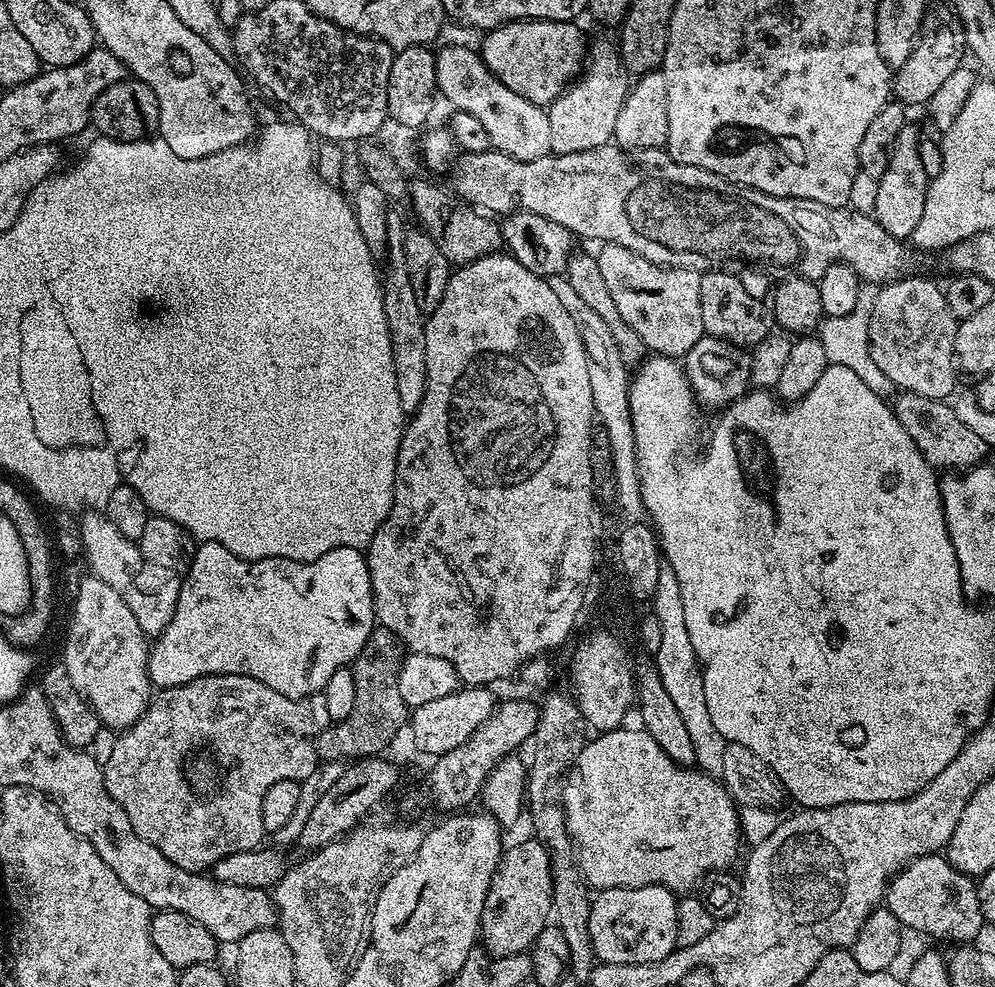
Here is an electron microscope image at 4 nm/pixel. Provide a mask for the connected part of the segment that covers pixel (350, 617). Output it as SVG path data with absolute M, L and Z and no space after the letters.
M205 540L197 543L190 566L183 573L178 602L166 630L151 645L148 676L157 689L163 690L203 676L238 674L254 678L270 690L286 694L286 698L303 701L308 698L304 696L323 693L334 670L351 665L377 624L370 570L359 548L326 550L322 558L313 560L243 560L230 554L226 546Z

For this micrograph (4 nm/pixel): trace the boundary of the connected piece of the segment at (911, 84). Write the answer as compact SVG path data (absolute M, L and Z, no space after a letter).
M941 6L937 12L929 11L925 15L920 39L916 41L910 58L906 58L906 62L902 62L902 66L895 69L895 99L905 106L911 106L911 104L927 105L931 96L937 93L941 87L942 82L945 82L950 74L962 67L963 60L960 59L963 56L966 56L964 28L955 12L947 6Z

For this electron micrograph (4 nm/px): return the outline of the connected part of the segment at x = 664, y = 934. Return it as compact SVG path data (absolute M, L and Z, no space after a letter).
M661 884L637 888L602 888L595 893L590 910L590 942L597 961L658 962L678 946L677 893Z

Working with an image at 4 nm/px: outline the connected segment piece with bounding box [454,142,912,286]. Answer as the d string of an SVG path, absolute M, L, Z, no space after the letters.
M609 142L598 146L594 150L557 152L534 158L533 161L520 161L518 158L510 157L495 150L489 150L482 154L465 152L455 161L455 170L456 192L464 199L461 201L467 202L485 213L529 212L530 214L542 214L542 218L550 218L550 222L559 222L562 226L566 226L566 230L570 230L573 237L580 239L581 236L584 240L600 240L599 242L604 244L626 246L626 250L634 250L634 254L642 254L642 258L646 258L655 264L662 264L665 268L692 268L694 271L703 274L717 270L732 270L735 269L735 264L748 263L757 264L764 272L784 272L780 274L795 274L804 276L808 280L819 281L820 276L826 274L828 267L832 264L841 263L854 269L860 275L861 281L873 280L876 286L880 286L885 282L901 279L909 271L907 268L912 264L912 256L908 253L909 245L903 240L886 234L886 230L882 230L882 226L876 220L875 215L856 212L855 209L849 206L843 208L822 206L822 202L810 202L809 200L790 198L789 196L771 196L753 188L743 188L740 184L732 184L730 181L722 179L721 176L714 174L710 170L702 170L698 166L679 164L677 160L668 156L664 148L627 152L624 148L617 148L615 143Z

